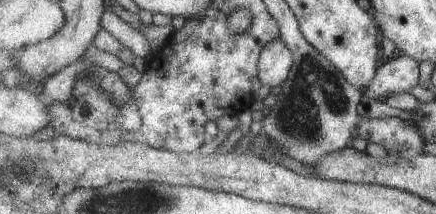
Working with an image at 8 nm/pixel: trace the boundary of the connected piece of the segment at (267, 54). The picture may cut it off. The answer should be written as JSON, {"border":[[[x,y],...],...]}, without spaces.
{"border":[[[278,36],[261,52],[258,69],[260,82],[264,86],[277,89],[290,76],[292,66],[294,66],[294,54],[286,46],[282,36]]]}

